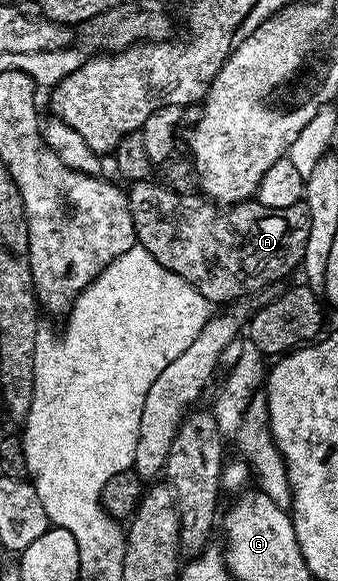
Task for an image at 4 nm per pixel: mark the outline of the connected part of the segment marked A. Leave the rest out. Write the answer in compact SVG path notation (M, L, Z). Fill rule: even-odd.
M151 179L137 181L126 190L129 211L135 224L135 240L149 251L149 255L153 255L153 259L157 259L157 263L161 263L161 267L173 275L181 275L181 279L192 285L208 303L239 301L300 268L305 239L309 239L306 204L270 209L252 199L218 209L210 200L195 193L175 193L166 185L154 185L153 182Z

